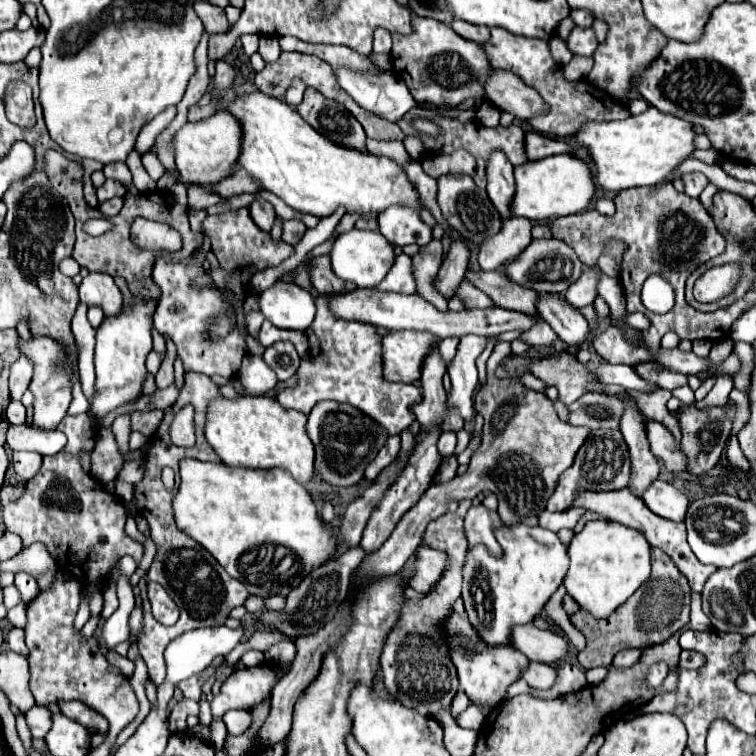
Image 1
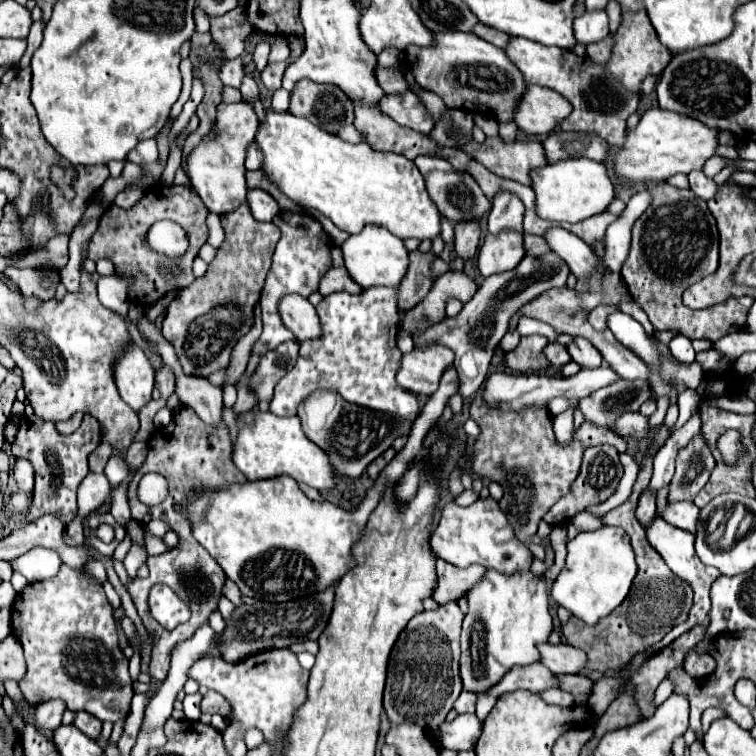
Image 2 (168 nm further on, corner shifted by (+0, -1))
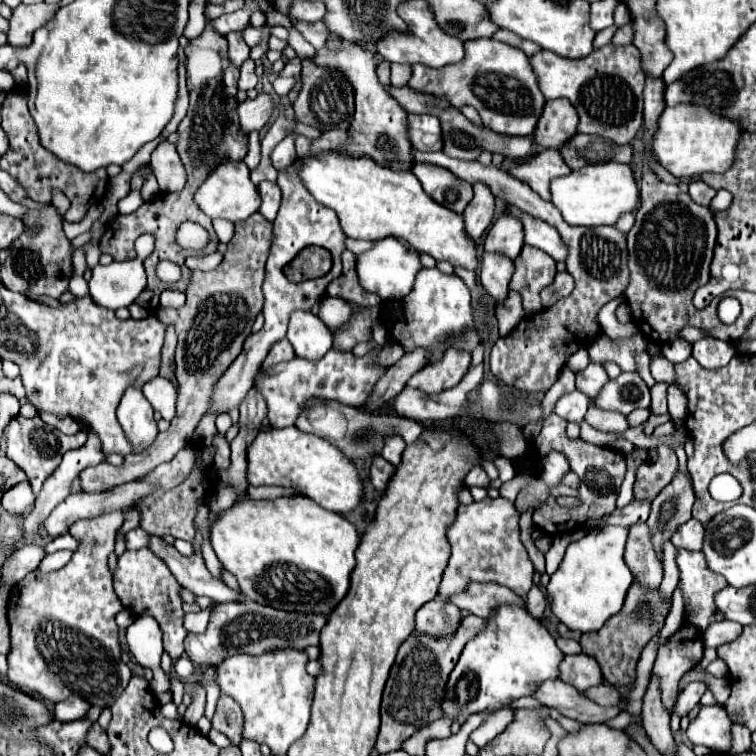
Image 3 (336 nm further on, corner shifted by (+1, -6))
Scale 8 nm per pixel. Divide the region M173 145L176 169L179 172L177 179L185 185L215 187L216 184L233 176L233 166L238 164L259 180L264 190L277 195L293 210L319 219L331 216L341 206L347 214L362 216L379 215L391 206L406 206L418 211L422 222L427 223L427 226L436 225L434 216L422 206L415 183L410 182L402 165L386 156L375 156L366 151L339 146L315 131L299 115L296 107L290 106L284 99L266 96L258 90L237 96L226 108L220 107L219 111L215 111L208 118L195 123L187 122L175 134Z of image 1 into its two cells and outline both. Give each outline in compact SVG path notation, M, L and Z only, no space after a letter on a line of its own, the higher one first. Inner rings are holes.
M257 90L251 94L237 96L226 106L226 110L240 123L241 145L237 164L259 180L264 190L277 195L293 210L320 219L331 216L341 206L347 214L362 216L379 215L391 206L406 206L418 211L422 222L427 223L427 226L434 227L436 225L434 216L422 206L415 183L410 182L402 165L386 156L375 156L366 151L339 146L336 142L315 131L299 115L296 107L290 106L284 99L266 96Z
M220 107L208 118L195 123L187 122L174 136L174 154L180 182L201 187L215 187L221 181L233 176L233 166L240 155L241 129L226 108Z

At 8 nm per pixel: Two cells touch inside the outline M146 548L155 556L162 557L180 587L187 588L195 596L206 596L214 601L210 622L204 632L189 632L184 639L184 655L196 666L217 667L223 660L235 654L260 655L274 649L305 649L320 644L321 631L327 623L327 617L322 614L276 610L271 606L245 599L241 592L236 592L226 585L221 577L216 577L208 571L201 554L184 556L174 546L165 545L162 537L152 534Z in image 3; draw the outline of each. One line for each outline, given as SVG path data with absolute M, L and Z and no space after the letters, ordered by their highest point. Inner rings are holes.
M151 535L149 546L146 547L155 556L162 557L170 572L180 584L195 596L206 596L214 604L240 602L243 600L241 592L236 592L208 571L201 554L184 556L174 546L165 545L162 537Z
M250 599L240 602L213 604L210 622L204 632L189 632L184 639L184 655L201 668L217 667L223 660L235 654L260 655L274 649L305 649L319 645L321 631L327 623L322 614L305 614L276 610Z

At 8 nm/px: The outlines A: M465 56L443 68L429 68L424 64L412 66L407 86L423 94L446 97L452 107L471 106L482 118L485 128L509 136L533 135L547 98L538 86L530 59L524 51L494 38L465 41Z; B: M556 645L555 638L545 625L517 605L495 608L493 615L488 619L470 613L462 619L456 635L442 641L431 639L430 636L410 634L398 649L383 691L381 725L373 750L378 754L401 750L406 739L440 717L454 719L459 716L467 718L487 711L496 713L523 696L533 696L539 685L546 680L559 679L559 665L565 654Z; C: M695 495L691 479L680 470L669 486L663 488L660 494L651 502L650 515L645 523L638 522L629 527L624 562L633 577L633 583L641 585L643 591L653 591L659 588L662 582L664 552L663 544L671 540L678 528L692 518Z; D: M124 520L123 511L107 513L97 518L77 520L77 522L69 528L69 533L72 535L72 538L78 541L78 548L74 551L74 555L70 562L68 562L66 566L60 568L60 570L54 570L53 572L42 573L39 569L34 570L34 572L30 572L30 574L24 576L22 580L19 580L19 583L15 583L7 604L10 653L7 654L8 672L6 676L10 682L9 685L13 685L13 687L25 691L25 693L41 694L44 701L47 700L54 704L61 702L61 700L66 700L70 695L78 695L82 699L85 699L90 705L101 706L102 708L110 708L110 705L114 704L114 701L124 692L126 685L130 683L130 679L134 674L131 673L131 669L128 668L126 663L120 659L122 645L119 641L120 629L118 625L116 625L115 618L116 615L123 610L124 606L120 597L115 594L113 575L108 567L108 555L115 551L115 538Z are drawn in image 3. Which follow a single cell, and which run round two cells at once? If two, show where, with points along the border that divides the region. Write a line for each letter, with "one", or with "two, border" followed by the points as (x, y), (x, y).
A: one
B: two, border (487, 619), (485, 626), (462, 648), (457, 661), (446, 677), (440, 704), (442, 716)
C: two, border (645, 522), (650, 534), (650, 542), (653, 546), (654, 554), (661, 563)
D: one

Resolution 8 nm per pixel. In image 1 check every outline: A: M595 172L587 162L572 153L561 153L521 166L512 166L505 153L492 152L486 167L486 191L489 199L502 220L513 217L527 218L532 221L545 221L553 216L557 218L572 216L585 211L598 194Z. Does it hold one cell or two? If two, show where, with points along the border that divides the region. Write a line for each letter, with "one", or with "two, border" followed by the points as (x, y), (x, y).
A: two, border (514, 167), (515, 190), (510, 203), (513, 215)

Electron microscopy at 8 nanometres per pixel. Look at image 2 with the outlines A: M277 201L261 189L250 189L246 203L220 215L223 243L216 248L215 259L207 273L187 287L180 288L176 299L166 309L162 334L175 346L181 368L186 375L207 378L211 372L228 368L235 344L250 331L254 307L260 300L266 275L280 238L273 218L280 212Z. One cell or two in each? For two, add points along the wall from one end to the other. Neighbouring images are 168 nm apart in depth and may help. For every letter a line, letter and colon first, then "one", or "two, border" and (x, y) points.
A: two, border (246, 203), (254, 218), (262, 222), (271, 222)

